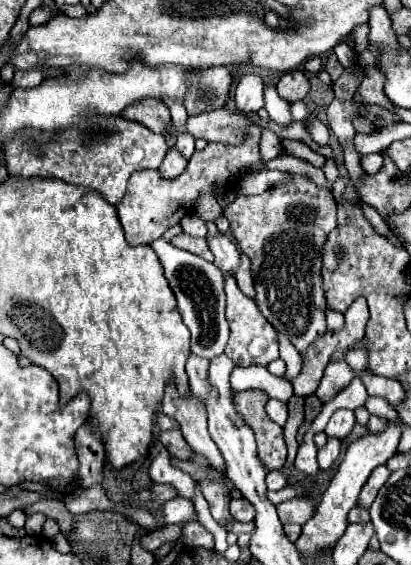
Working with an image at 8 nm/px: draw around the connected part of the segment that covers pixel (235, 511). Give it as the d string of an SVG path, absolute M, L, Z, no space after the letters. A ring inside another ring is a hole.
M232 499L230 503L230 515L236 519L236 521L252 521L254 519L254 507L248 499Z

